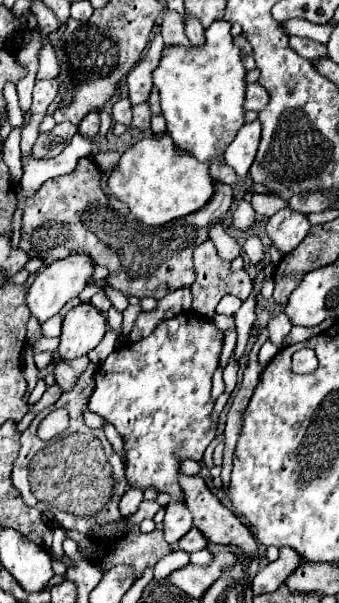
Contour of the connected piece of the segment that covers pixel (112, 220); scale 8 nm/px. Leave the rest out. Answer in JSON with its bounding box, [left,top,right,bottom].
[19,158,233,298]

